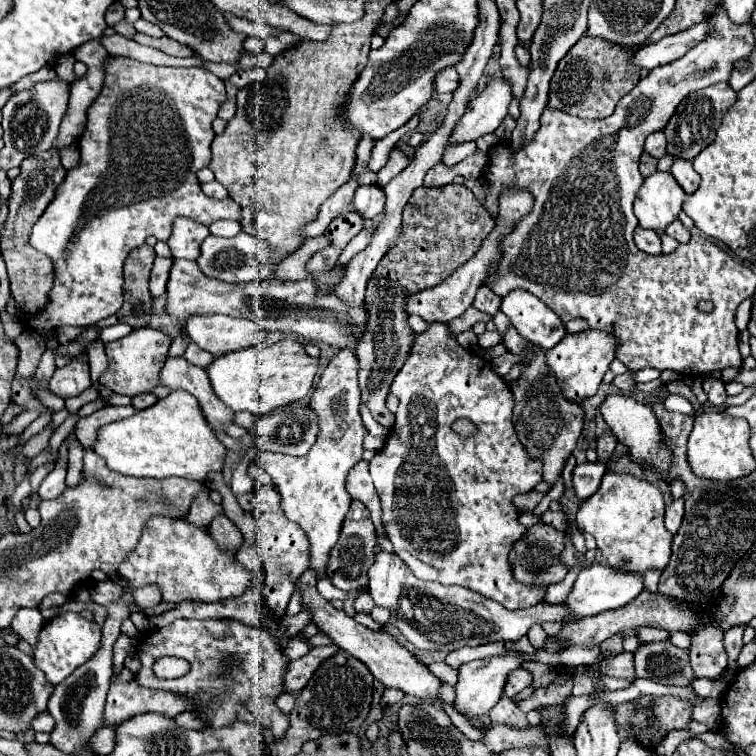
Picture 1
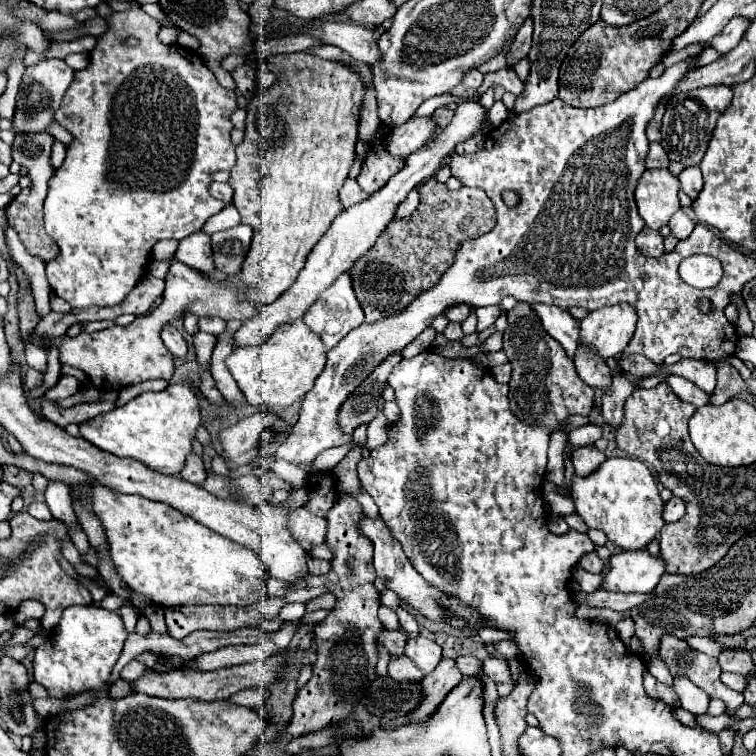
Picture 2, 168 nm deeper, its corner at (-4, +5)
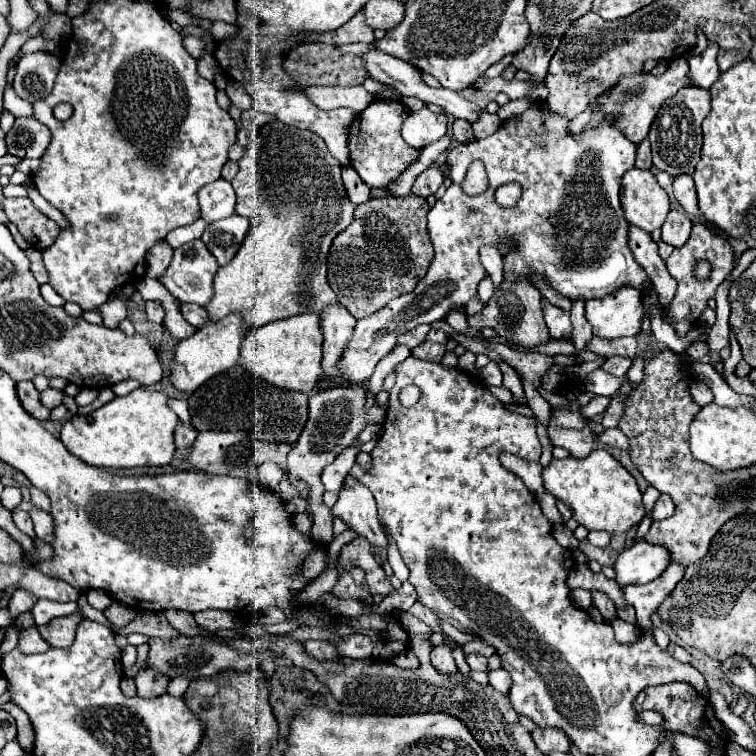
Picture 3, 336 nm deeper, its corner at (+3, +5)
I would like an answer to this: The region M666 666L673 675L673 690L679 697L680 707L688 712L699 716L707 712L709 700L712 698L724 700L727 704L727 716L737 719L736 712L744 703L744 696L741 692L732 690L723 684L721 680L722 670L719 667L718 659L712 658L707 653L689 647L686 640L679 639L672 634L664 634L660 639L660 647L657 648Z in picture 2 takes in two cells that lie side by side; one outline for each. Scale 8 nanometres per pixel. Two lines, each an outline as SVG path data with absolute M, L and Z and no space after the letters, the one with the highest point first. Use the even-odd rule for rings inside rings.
M664 634L660 639L660 647L657 648L662 659L666 662L666 666L670 673L675 676L682 676L694 682L699 688L702 688L710 699L715 698L724 700L727 704L727 716L729 718L737 719L736 712L741 708L744 703L744 696L741 692L732 690L723 684L721 680L722 670L719 667L718 659L712 658L707 653L701 652L694 648L689 647L686 640L679 639L672 634Z
M682 676L673 677L673 690L679 697L680 707L699 716L707 712L710 696L694 682Z

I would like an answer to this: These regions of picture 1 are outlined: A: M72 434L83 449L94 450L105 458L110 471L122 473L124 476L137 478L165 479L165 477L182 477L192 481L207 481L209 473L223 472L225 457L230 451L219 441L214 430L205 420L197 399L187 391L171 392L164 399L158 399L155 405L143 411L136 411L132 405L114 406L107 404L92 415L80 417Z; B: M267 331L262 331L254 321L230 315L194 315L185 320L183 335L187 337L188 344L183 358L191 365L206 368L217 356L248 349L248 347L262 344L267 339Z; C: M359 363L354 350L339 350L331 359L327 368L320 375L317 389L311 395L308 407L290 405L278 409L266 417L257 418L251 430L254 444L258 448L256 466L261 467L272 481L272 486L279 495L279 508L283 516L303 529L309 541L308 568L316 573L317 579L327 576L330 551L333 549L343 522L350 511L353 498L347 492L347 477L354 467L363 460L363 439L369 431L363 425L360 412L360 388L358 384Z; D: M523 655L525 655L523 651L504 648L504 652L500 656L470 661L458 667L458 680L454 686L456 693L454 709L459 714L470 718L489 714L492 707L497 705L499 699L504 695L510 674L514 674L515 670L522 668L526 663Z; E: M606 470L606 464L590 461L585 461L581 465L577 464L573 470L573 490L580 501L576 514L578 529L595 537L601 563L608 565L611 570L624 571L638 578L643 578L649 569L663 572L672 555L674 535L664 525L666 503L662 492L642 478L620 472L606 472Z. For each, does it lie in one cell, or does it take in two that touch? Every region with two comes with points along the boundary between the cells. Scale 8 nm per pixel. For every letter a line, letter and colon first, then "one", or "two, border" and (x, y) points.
A: two, border (136, 412), (126, 418), (103, 425), (97, 432), (97, 439), (93, 445), (94, 449)
B: two, border (187, 338), (189, 337), (194, 340), (214, 357)
C: two, border (310, 405), (318, 417), (318, 432), (314, 443), (304, 455), (270, 450), (259, 452)
D: one
E: two, border (606, 472), (600, 480), (598, 488), (589, 498), (583, 499), (580, 502)

